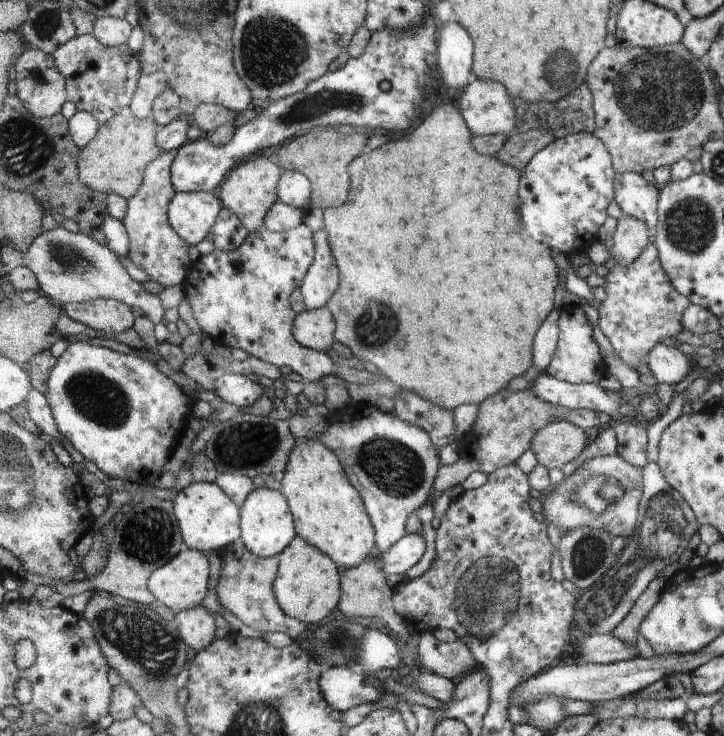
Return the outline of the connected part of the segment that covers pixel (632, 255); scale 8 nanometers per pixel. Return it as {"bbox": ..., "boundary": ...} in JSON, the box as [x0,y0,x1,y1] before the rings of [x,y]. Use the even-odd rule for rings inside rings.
{"bbox":[610,215,651,266],"boundary":[[[630,215],[622,216],[612,236],[614,244],[610,252],[615,262],[620,266],[631,266],[650,243],[648,238],[651,231],[640,219]]]}

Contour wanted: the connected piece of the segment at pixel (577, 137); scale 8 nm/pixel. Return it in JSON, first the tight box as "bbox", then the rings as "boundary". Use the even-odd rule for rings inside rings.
{"bbox":[519,132,614,256],"boundary":[[[586,132],[555,139],[535,155],[522,174],[519,194],[520,202],[524,204],[524,226],[528,226],[528,234],[566,256],[570,256],[570,252],[586,254],[586,248],[593,246],[592,242],[606,220],[606,208],[614,200],[614,167],[604,143],[593,133]]]}

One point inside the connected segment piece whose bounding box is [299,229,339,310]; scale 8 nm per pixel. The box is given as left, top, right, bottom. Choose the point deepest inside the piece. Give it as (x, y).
(321, 281)

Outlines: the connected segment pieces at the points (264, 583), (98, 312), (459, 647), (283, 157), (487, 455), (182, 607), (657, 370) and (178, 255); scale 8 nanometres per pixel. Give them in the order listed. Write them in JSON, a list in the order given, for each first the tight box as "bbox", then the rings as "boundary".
[{"bbox":[217,539,309,639],"boundary":[[[242,539],[218,553],[222,560],[220,582],[217,586],[218,599],[244,625],[261,633],[282,632],[291,639],[298,638],[309,628],[308,624],[284,614],[279,602],[276,602],[274,580],[278,577],[278,557],[261,558],[254,555],[244,546]]]},{"bbox":[66,299,137,336],"boundary":[[[100,299],[66,306],[66,314],[88,327],[112,336],[125,332],[137,322],[137,312],[120,300]]]},{"bbox":[411,630,479,681],"boundary":[[[411,630],[412,636],[418,636],[417,666],[450,681],[479,667],[464,642],[439,642],[433,634],[419,634]]]},{"bbox":[275,127,366,210],"boundary":[[[317,127],[308,131],[308,134],[285,143],[275,156],[284,171],[296,171],[307,176],[312,184],[312,207],[324,210],[343,206],[348,200],[351,182],[347,167],[364,148],[366,136],[356,132],[356,129],[344,132],[330,127]]]},{"bbox":[432,390,613,495],"boundary":[[[500,390],[491,398],[478,405],[478,416],[469,434],[461,439],[460,459],[454,464],[444,466],[440,470],[440,478],[436,480],[436,490],[432,494],[446,495],[454,486],[464,483],[470,474],[482,472],[488,476],[497,469],[507,465],[515,465],[516,461],[527,450],[531,449],[532,441],[536,433],[550,425],[554,420],[563,420],[581,430],[588,432],[590,428],[598,428],[613,420],[608,414],[591,412],[585,409],[565,410],[563,407],[554,406],[550,402],[544,402],[534,390],[512,391]]]},{"bbox":[149,548,208,614],"boundary":[[[185,548],[175,561],[160,568],[149,582],[152,593],[158,598],[158,604],[168,606],[176,614],[201,606],[208,596],[208,558],[208,554],[203,551]]]},{"bbox":[646,343,696,386],"boundary":[[[661,343],[647,354],[646,363],[658,384],[668,386],[680,383],[696,365],[692,357],[685,356],[677,347]]]},{"bbox":[124,150,196,288],"boundary":[[[178,150],[162,152],[162,156],[148,166],[144,185],[139,194],[129,200],[124,221],[132,240],[130,257],[150,274],[152,281],[165,288],[183,286],[188,279],[188,264],[195,262],[196,257],[195,248],[174,230],[169,217],[172,200],[179,194],[173,182],[173,166],[178,154]]]}]

